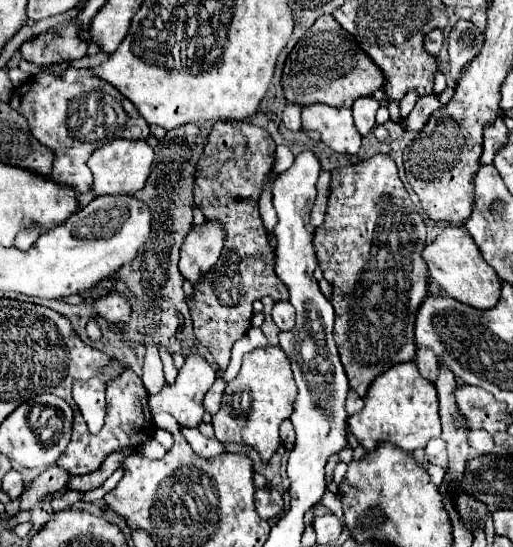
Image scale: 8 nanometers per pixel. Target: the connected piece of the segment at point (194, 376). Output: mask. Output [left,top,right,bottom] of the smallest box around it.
[150,353,218,427]

